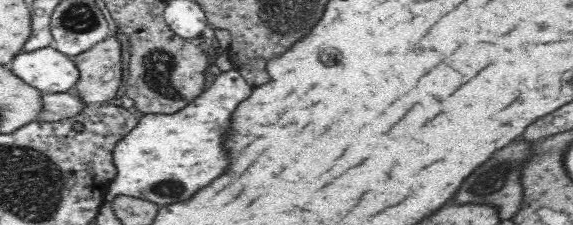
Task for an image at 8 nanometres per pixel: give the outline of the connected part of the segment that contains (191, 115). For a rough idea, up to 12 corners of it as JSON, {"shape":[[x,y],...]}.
{"shape":[[236,69],[176,113],[138,115],[103,198],[188,200],[228,162]]}

